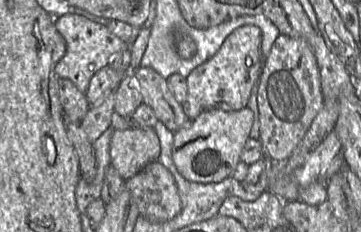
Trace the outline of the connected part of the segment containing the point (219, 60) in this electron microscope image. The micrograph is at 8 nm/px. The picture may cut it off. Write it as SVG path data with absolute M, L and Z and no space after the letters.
M238 27L225 39L212 58L192 71L187 77L188 95L183 104L191 120L207 109L238 111L248 107L252 89L258 84L264 65L261 41L262 32L258 27Z

